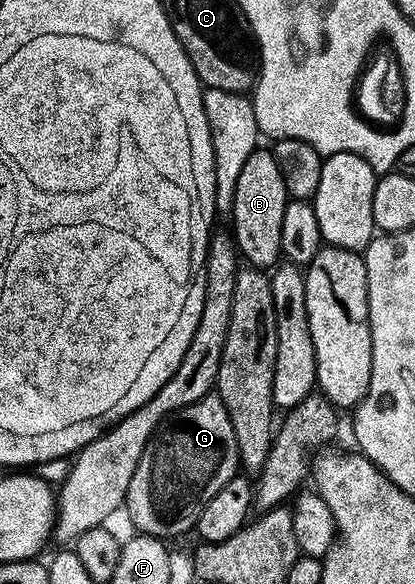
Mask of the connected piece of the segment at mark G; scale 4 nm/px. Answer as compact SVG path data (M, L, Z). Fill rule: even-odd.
M211 391L200 400L184 407L179 413L171 417L150 438L144 455L140 455L140 463L136 467L136 475L132 475L132 483L128 483L128 495L124 513L130 516L139 534L148 537L182 537L186 532L193 530L200 519L200 511L239 472L238 444L236 431L232 431L232 419L218 398L217 392Z

